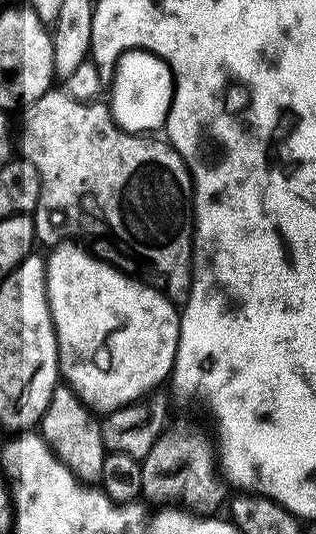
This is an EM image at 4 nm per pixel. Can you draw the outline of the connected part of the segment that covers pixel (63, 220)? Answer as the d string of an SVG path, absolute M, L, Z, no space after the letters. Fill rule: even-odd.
M52 88L47 91L45 96L41 96L33 104L29 104L22 111L23 119L19 122L19 142L17 138L17 150L22 157L29 160L29 164L33 164L33 168L37 168L37 176L41 180L41 192L39 193L39 205L35 207L33 211L33 217L35 219L35 237L40 243L43 242L47 245L47 248L54 248L59 245L60 242L66 242L72 236L79 236L75 234L104 234L107 238L112 238L115 242L120 242L121 245L127 246L127 250L131 253L131 262L135 266L140 266L141 269L147 270L151 266L152 278L149 278L150 285L154 286L156 290L163 291L172 302L176 304L182 304L186 302L189 292L191 291L191 265L193 263L193 239L195 236L195 199L193 197L193 187L191 185L191 174L187 170L187 165L183 162L183 157L176 152L171 145L166 141L160 140L158 142L157 137L155 136L144 136L143 134L130 134L128 131L123 131L119 129L119 126L114 122L114 116L111 115L110 105L104 104L102 106L102 101L96 100L94 102L78 102L73 100L66 92L66 89L63 88Z

